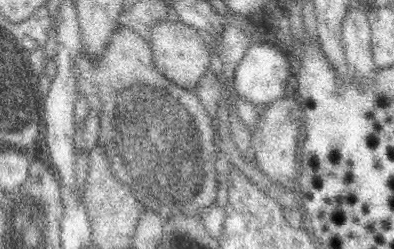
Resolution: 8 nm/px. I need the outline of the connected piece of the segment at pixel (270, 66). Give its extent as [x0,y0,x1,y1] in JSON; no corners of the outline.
[234,40,295,108]

